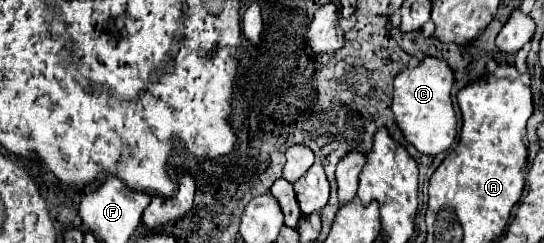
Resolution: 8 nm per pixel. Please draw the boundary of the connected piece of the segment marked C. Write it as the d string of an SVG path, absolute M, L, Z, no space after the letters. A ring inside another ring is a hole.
M425 57L419 65L401 71L393 85L391 111L397 127L407 143L411 143L423 155L437 155L447 151L457 135L457 115L451 105L453 71L445 61Z

